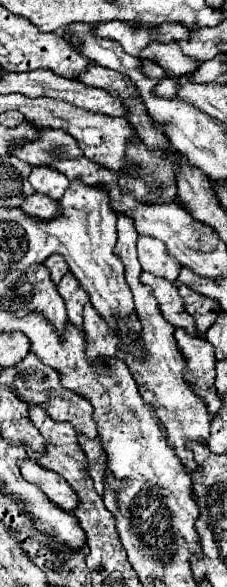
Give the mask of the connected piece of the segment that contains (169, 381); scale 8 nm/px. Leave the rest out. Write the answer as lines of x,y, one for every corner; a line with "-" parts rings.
117,212
117,230
119,230
119,242
115,246
115,252
119,252
119,258
125,264
127,284
129,284
133,298
135,298
135,312
143,324
143,344
147,344
147,360
127,360
127,364
129,364
129,370
139,384
139,392
141,392
143,400
147,404
153,404
159,420
167,428
169,444
173,444
173,448
175,448
177,456
181,458
181,462
185,464
185,468
189,472
193,472
199,468
199,464
193,460
193,452
187,448
187,444
209,440
211,414
207,412
205,400
191,388
191,384
183,376
185,374
185,360
175,344
175,336
173,336
175,328
167,320
163,320
159,306
157,306
157,300
151,296
151,288
147,288
139,282
139,276
143,272
139,266
139,260
137,260
137,250
135,250
135,242
139,238
139,234
137,234
131,218
123,212

